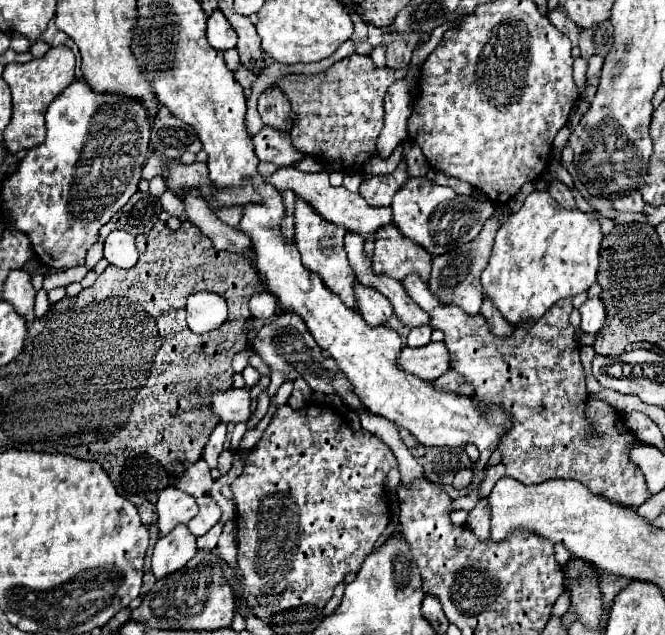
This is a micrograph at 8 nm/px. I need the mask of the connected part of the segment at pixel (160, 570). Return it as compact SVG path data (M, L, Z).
M179 524L171 534L161 536L155 544L151 558L151 570L155 578L177 572L195 556L195 552L195 536L191 536L185 524Z

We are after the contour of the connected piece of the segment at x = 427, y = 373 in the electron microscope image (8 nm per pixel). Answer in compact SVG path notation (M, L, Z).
M429 342L423 348L405 346L399 354L399 366L423 380L437 380L451 366L451 356L447 352L445 342Z

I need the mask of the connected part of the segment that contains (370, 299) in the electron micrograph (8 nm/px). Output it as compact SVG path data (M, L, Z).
M355 282L355 294L357 294L357 304L359 304L359 312L361 312L363 320L367 324L371 324L373 328L385 326L387 318L393 316L391 302L383 294L379 294L377 290Z

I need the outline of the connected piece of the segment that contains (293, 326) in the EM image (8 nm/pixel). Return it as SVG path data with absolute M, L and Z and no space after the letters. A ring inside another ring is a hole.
M293 312L273 316L273 322L263 326L257 332L257 340L253 342L253 350L257 354L261 354L265 364L271 368L271 384L267 388L271 398L275 398L275 392L279 390L279 386L283 382L303 378L311 386L313 392L335 394L355 412L365 412L367 410L367 408L363 408L363 402L359 402L355 392L351 392L351 382L347 380L347 376L343 376L343 372L339 372L339 366L335 364L335 360L323 358L321 348L317 346L313 336L309 334L309 330L307 330L301 316L297 316Z

